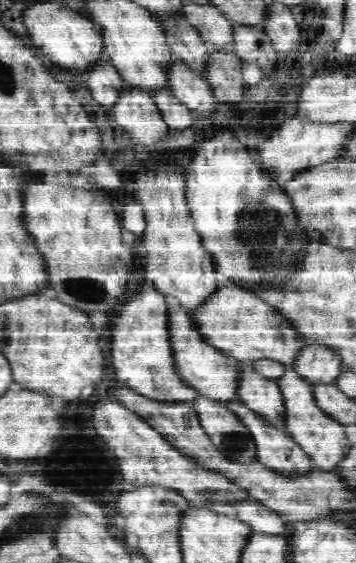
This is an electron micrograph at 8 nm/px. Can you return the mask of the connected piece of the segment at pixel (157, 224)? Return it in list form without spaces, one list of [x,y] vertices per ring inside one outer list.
[[[158,170],[154,174],[142,174],[136,182],[138,196],[144,202],[147,227],[142,246],[146,248],[146,280],[162,294],[172,294],[190,314],[208,302],[218,290],[218,273],[209,253],[194,232],[192,218],[188,214],[184,198],[184,178],[174,170]]]

